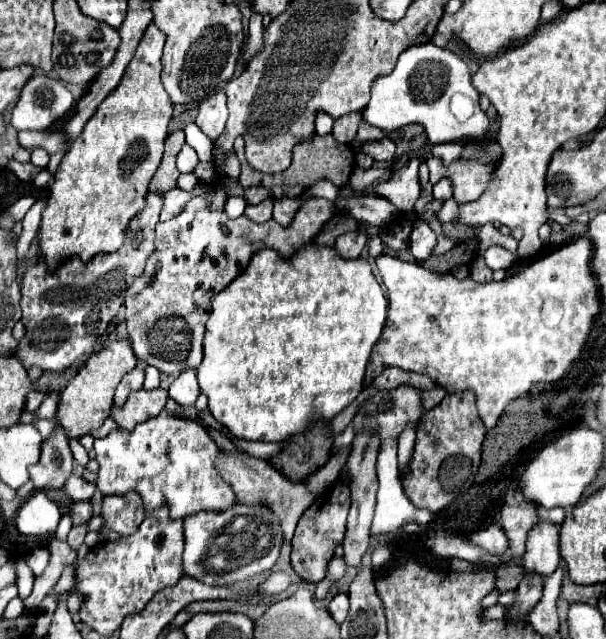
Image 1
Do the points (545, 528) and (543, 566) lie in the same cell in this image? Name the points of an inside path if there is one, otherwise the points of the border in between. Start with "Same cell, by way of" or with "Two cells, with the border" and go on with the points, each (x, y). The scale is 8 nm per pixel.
Same cell, by way of (540, 542), (538, 561)

